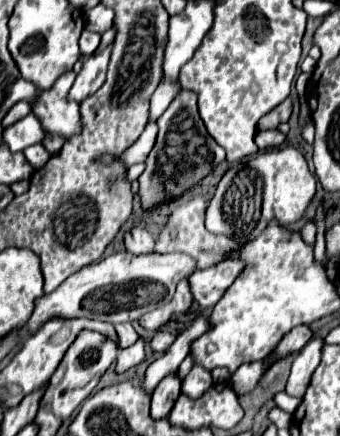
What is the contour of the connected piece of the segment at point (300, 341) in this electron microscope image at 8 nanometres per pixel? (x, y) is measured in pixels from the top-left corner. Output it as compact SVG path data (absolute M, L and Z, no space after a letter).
M298 326L298 328L290 330L290 334L284 336L282 342L278 344L278 348L274 350L272 358L278 360L278 358L284 358L284 356L288 356L292 352L300 352L310 338L312 338L312 330L308 326Z

